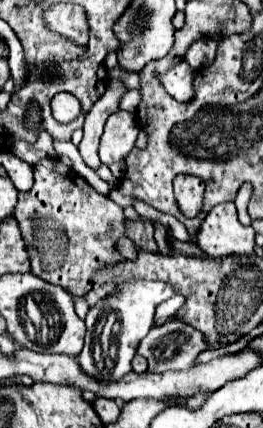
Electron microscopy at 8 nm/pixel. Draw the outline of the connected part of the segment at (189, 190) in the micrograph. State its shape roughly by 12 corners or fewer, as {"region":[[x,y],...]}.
{"region":[[191,174],[173,178],[181,204],[201,204],[205,182]]}

